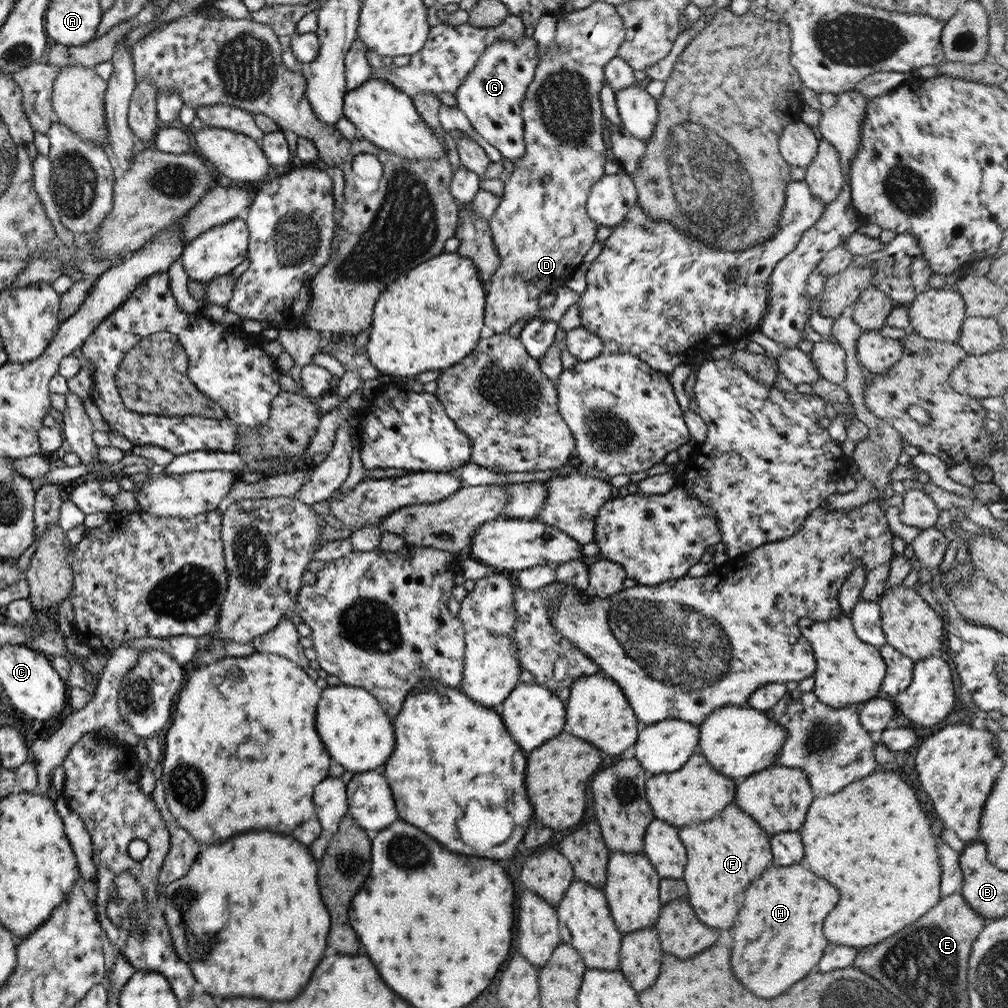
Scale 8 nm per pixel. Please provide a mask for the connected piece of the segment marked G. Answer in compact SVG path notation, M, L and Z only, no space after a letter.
M522 34L513 42L510 40L492 41L492 45L475 62L453 94L456 106L470 120L473 130L484 138L505 160L517 160L524 153L523 121L520 104L525 91L534 77L538 62L536 44L532 35Z

